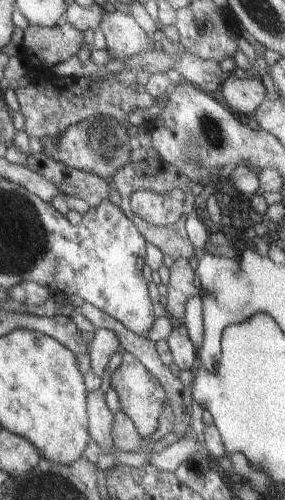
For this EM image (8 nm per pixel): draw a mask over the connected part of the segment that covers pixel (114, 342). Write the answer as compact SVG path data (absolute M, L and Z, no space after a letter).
M99 328L95 330L94 339L87 345L89 350L86 352L90 357L90 364L92 364L91 371L96 376L102 375L106 370L111 358L120 347L119 340L110 329Z

